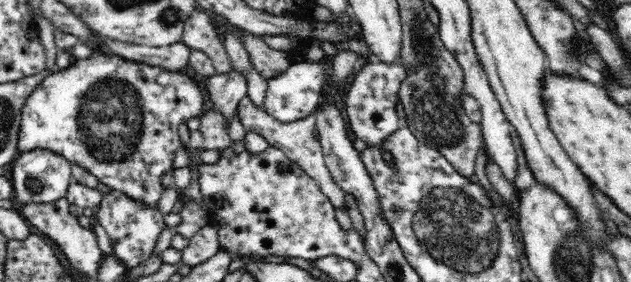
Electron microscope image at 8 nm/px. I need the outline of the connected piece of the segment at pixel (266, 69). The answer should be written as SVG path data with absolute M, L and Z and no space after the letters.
M233 24L227 27L226 33L232 33L244 45L254 70L266 80L278 76L293 62L288 58L288 52L270 48L260 35L252 34Z

